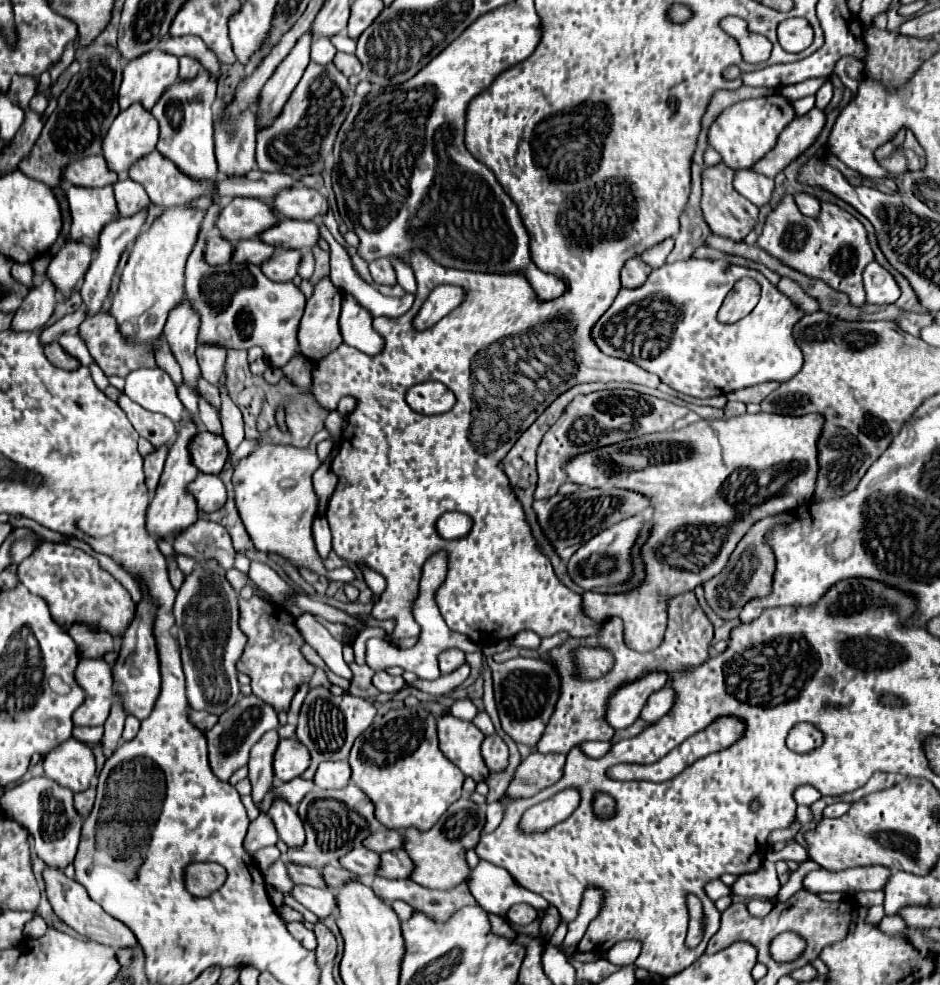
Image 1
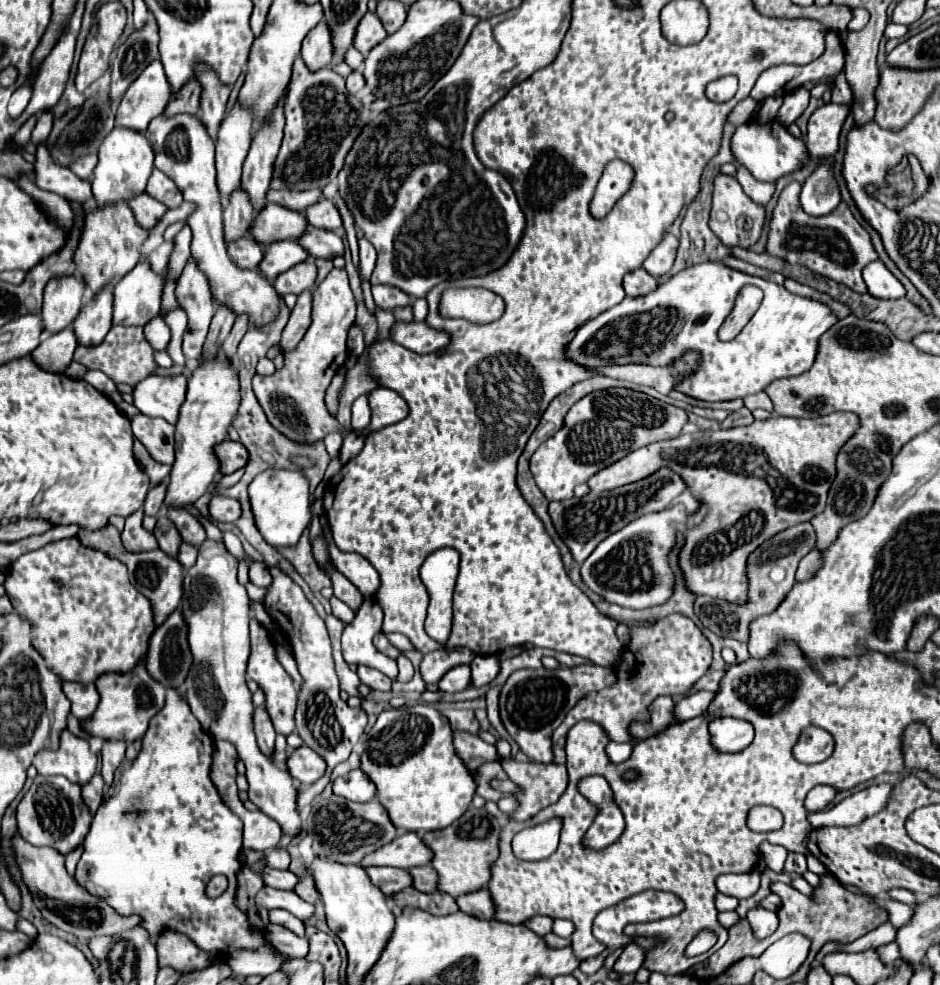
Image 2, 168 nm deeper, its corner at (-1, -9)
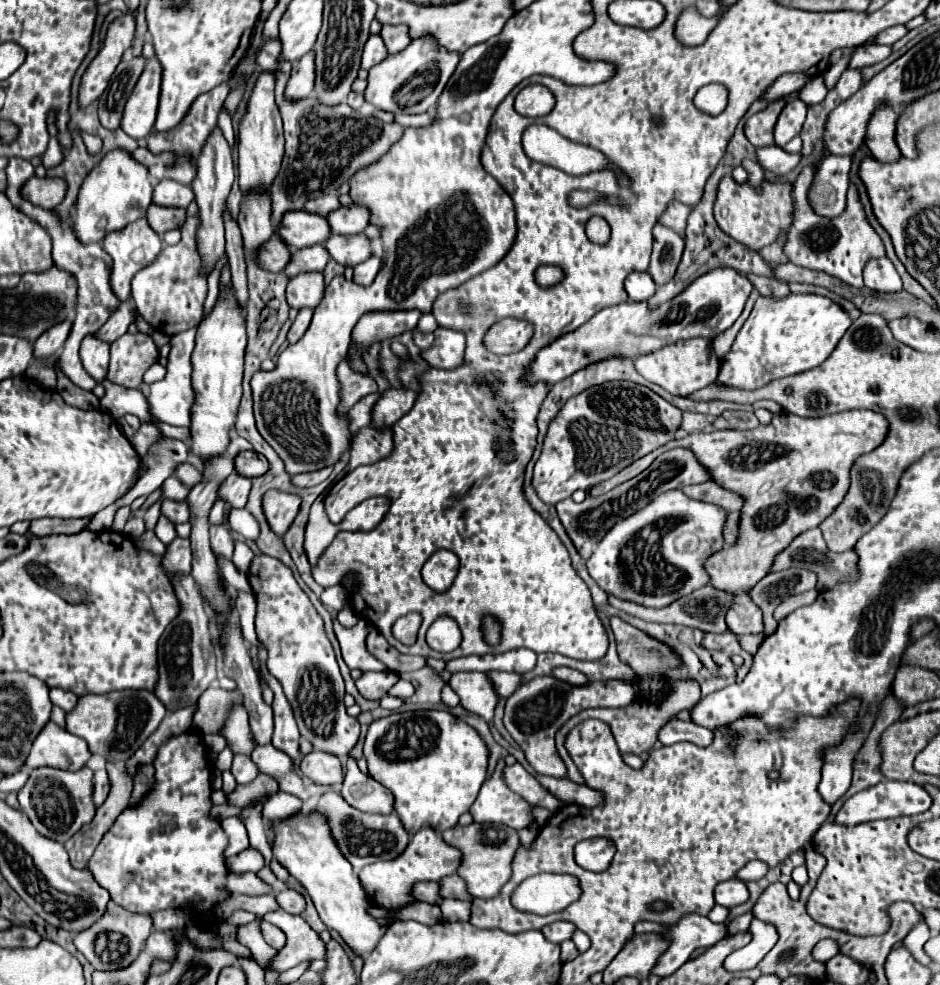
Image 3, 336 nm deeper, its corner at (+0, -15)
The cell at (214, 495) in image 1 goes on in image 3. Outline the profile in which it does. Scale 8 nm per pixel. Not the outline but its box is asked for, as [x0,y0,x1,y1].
[227,508,259,540]

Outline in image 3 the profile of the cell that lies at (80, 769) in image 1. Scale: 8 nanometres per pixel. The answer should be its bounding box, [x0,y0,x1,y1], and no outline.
[25,722,91,772]

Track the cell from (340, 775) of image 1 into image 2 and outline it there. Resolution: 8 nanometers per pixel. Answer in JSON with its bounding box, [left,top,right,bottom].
[332,770,376,802]

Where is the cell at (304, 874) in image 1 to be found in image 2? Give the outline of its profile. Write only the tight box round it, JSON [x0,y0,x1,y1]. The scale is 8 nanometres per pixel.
[262,868,298,890]

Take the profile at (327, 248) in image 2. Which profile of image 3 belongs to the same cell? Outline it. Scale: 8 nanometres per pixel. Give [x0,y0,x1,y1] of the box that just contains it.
[323,234,371,268]

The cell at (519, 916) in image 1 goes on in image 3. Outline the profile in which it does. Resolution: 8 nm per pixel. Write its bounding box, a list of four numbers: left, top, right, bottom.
[541,922,575,942]

